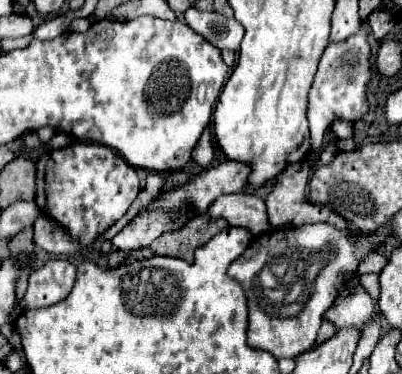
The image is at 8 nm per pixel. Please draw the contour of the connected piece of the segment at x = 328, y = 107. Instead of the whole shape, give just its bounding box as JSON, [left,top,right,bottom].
[308,27,370,157]

